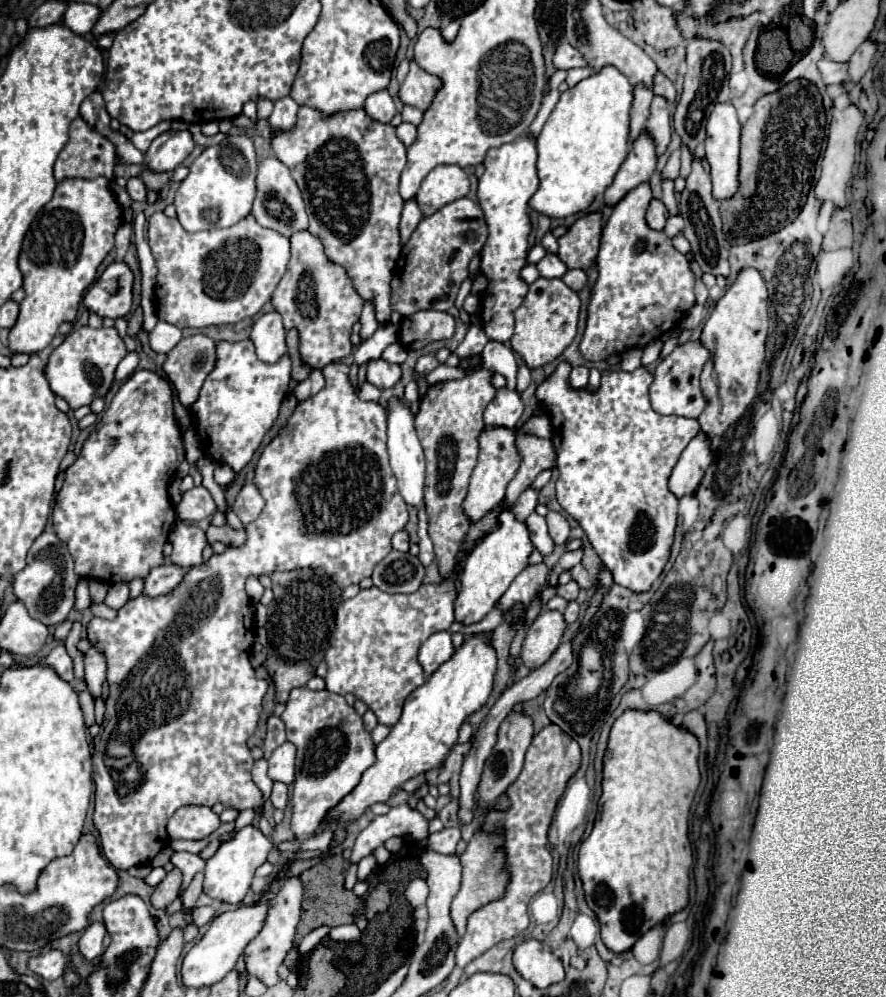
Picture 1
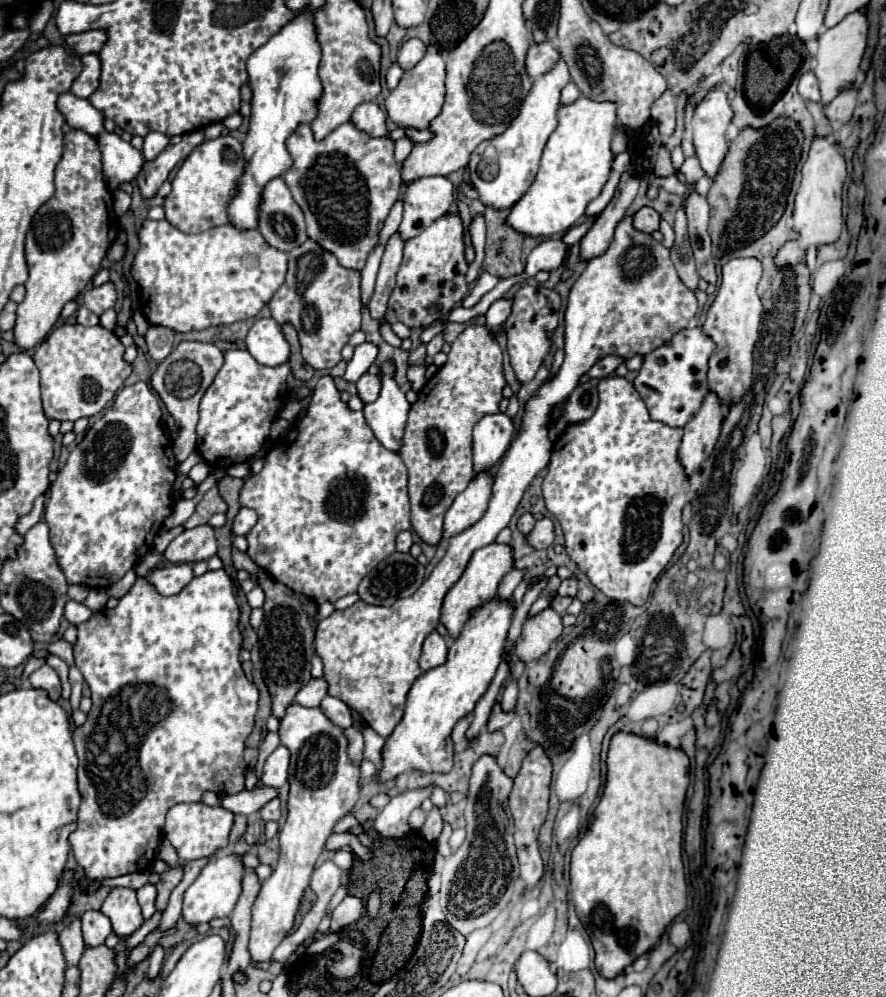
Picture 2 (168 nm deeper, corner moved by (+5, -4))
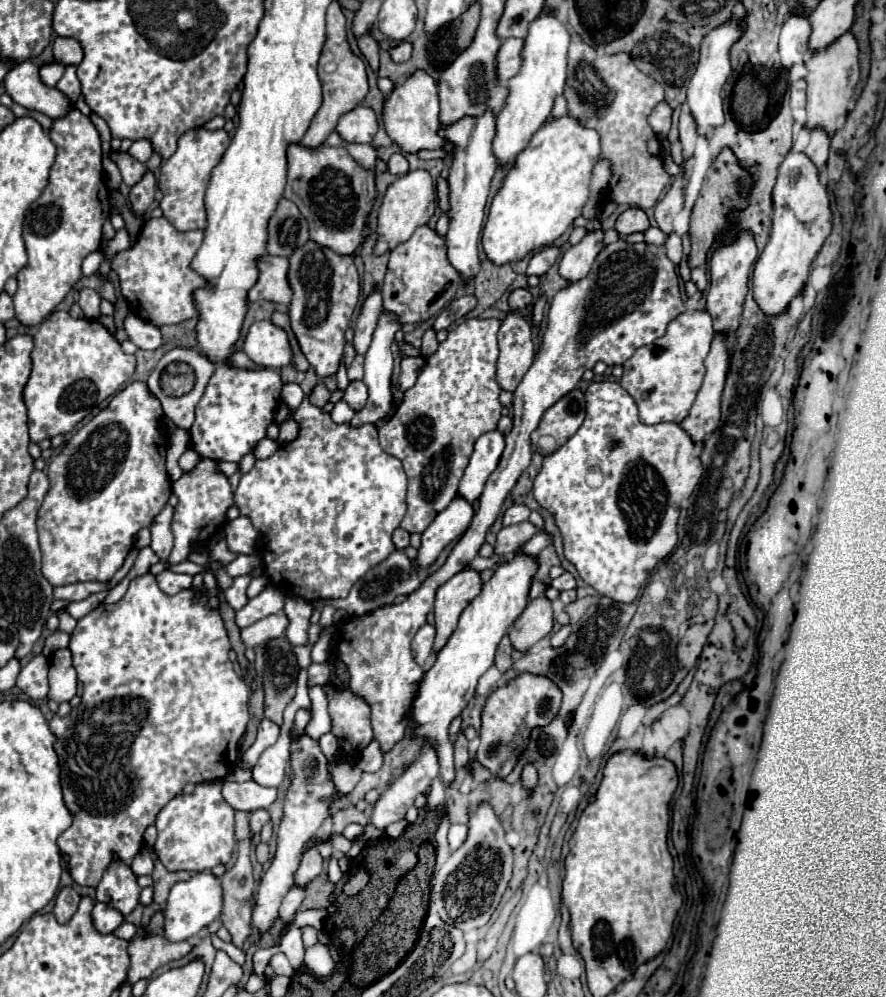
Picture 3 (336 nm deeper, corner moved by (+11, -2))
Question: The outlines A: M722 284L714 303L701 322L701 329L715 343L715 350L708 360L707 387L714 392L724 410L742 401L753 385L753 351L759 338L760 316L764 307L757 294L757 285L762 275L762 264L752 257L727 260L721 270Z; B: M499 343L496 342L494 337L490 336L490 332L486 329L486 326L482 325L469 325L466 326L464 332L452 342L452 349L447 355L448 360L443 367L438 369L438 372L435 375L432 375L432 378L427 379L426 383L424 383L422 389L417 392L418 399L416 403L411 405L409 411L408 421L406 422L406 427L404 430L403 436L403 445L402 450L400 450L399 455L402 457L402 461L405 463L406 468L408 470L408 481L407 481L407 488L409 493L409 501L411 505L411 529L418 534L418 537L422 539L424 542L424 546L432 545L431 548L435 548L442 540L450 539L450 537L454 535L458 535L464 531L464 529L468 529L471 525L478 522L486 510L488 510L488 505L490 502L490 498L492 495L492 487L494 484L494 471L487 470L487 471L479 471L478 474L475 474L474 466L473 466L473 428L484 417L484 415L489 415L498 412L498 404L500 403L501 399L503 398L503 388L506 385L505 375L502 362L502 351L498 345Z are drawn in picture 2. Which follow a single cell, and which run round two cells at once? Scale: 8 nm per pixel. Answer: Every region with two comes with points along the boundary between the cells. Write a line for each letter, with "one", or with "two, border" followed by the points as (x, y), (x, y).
A: one
B: two, border (475, 474), (453, 499), (444, 513), (443, 539)

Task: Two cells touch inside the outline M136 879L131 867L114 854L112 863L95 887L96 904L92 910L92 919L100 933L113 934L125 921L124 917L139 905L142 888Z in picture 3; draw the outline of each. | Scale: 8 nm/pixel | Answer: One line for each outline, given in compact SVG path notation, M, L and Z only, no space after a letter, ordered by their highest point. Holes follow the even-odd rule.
M114 854L112 863L108 865L102 880L95 887L96 902L106 903L127 916L139 905L142 888L136 879L131 867Z
M96 902L92 910L94 926L100 933L104 934L113 934L112 932L125 921L124 917L118 909L102 902Z

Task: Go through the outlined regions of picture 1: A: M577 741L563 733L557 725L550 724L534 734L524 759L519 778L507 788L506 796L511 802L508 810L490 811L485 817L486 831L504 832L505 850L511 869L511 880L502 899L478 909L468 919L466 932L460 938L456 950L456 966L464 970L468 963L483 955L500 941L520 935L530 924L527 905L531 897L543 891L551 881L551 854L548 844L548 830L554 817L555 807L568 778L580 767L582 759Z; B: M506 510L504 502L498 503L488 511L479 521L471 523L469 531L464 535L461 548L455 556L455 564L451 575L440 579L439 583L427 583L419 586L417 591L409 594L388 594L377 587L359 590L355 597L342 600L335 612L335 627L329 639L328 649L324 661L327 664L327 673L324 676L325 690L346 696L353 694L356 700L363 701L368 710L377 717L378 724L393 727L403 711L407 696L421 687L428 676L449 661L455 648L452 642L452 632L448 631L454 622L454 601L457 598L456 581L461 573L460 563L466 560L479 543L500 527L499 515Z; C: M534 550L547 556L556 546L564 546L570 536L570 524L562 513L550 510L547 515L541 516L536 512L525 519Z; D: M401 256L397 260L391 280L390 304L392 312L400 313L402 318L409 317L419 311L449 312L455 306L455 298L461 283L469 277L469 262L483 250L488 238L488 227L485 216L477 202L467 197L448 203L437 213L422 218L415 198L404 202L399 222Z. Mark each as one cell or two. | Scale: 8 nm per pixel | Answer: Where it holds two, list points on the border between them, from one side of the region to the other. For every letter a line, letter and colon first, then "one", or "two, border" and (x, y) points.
A: one
B: two, border (447, 630), (433, 632), (420, 645), (417, 660), (426, 677)
C: two, border (545, 517), (548, 535), (556, 545)
D: two, border (421, 217), (412, 232), (404, 246)

